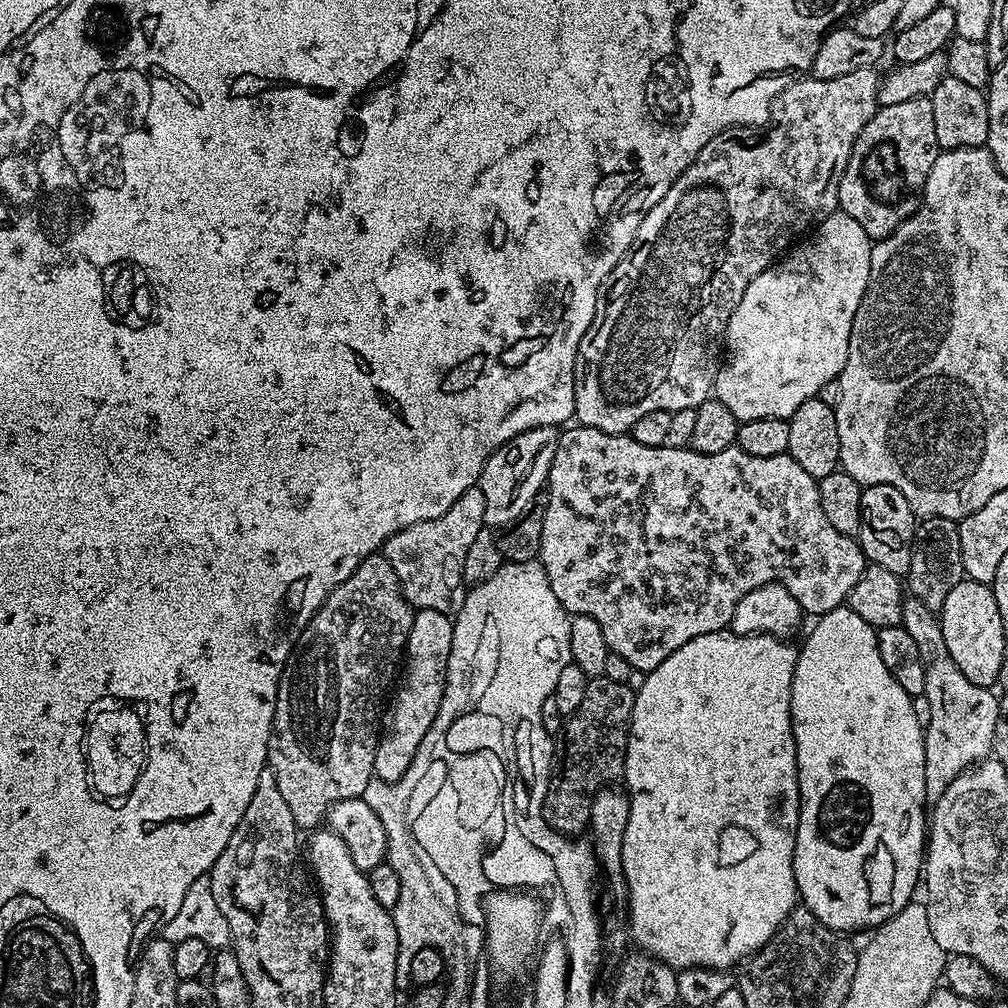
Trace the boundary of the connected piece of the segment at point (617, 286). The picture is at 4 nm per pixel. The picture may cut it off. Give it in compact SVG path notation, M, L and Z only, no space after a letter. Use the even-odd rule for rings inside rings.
M876 68L853 70L850 74L842 74L842 78L829 80L801 78L776 95L772 108L768 111L768 121L759 130L753 130L748 126L726 128L714 138L710 138L706 146L702 146L696 161L681 176L677 176L672 188L666 190L663 198L648 211L646 218L642 218L627 254L616 263L614 270L610 270L610 274L599 287L596 313L582 338L580 353L576 355L575 419L583 427L628 434L631 433L634 422L650 414L650 410L666 410L674 413L687 408L697 408L702 401L713 395L716 369L722 356L722 345L726 340L730 314L734 314L738 302L742 302L742 294L746 294L746 286L750 286L750 282L758 278L762 270L772 267L777 257L793 241L803 237L813 226L822 223L831 212L837 211L840 179L848 165L850 150L858 134L862 134L862 126L866 126L866 122L870 122L870 118L876 113L879 89L880 76Z

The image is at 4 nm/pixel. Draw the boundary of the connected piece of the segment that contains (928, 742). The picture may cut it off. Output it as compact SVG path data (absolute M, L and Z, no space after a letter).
M909 595L902 606L902 618L900 624L914 638L918 650L922 653L922 662L926 666L926 686L924 696L930 700L931 719L928 728L924 729L924 753L926 754L926 794L925 801L929 805L936 805L946 794L946 790L954 778L958 778L969 768L980 763L981 760L989 759L993 751L993 740L995 738L995 723L998 722L1000 701L992 688L974 686L958 666L954 666L954 658L950 658L950 650L946 650L946 638L942 638L942 626L939 615L931 612L918 598Z

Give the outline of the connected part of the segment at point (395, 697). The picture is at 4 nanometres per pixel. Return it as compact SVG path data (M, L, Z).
M421 608L413 615L406 649L406 668L408 664L412 673L399 681L400 689L398 684L387 701L380 725L380 740L376 744L375 779L394 783L403 778L410 762L414 762L414 754L418 754L418 746L422 746L422 738L426 738L426 730L430 730L442 706L443 672L450 658L452 621L449 613L438 610Z

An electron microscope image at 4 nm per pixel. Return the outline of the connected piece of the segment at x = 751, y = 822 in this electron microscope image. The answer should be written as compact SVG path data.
M731 630L702 634L686 646L674 650L652 672L647 673L640 688L635 689L636 701L632 707L632 722L628 725L628 753L625 758L625 782L628 790L629 821L626 822L625 837L622 841L622 870L625 874L625 886L627 888L626 907L628 906L628 926L630 940L636 943L635 947L649 956L658 958L663 964L669 964L677 970L681 968L718 968L731 969L731 964L739 965L747 961L749 957L759 952L761 946L779 930L782 922L797 907L798 893L796 879L794 878L794 846L796 845L796 831L798 830L798 818L800 817L800 783L798 782L798 766L796 765L796 739L792 733L792 711L790 710L790 698L792 697L792 679L796 669L797 649L788 645L787 639L779 636L740 636Z

